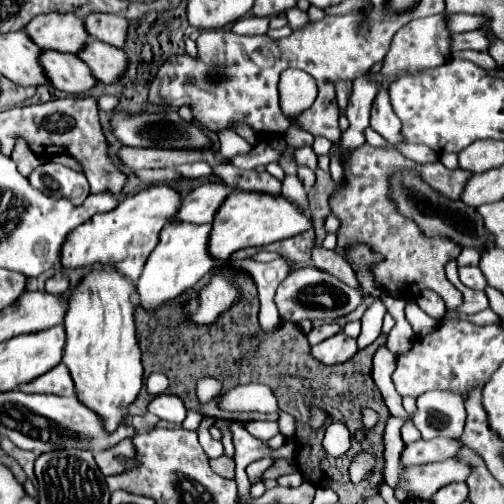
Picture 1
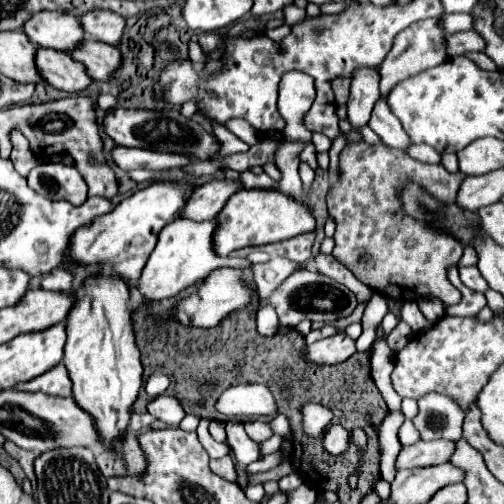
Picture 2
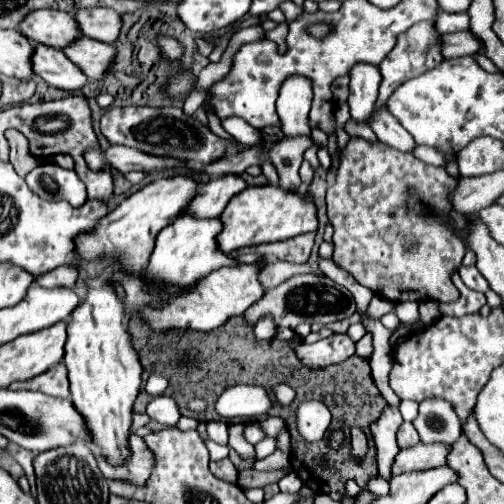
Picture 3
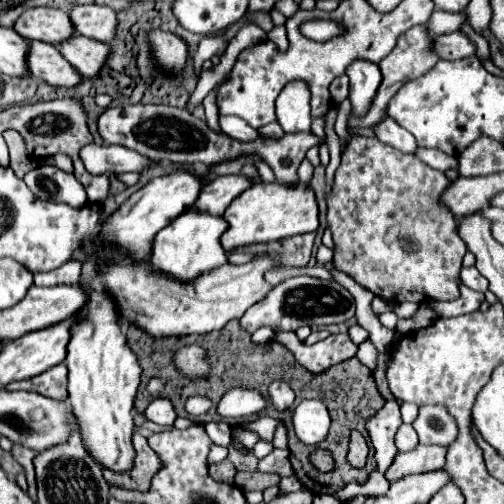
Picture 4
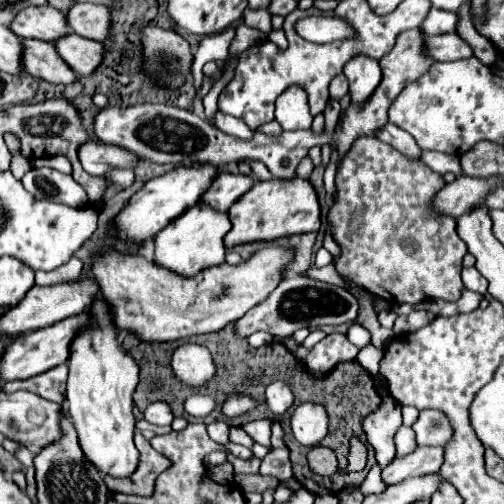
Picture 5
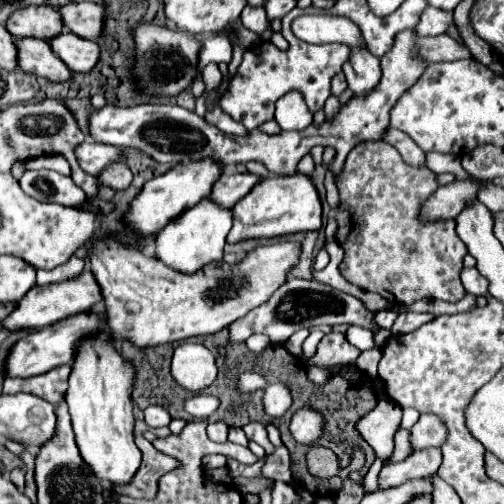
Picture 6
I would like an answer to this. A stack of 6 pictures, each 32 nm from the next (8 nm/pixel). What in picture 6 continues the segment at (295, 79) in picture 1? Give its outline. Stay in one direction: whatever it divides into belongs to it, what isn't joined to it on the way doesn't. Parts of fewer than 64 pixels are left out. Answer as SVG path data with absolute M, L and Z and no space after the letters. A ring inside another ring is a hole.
M288 92L276 102L276 122L282 130L304 130L312 124L312 112L300 92Z

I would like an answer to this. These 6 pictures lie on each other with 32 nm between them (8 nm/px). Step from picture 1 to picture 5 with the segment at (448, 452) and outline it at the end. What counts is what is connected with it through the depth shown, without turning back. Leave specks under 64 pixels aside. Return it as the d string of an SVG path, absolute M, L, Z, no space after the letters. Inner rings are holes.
M418 446L414 452L394 458L392 464L382 470L382 478L386 484L396 484L408 476L438 472L442 462L444 462L444 448Z

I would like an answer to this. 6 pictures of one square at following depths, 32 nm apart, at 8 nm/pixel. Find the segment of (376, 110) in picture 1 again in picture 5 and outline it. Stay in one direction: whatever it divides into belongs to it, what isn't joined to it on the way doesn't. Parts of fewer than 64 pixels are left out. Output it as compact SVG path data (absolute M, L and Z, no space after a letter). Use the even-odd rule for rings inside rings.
M386 122L386 124L380 128L378 138L380 138L382 142L394 146L394 148L400 150L402 154L410 156L410 158L420 158L420 148L418 148L416 140L414 140L408 132L404 132L404 130L398 128L396 124L392 124L392 122Z

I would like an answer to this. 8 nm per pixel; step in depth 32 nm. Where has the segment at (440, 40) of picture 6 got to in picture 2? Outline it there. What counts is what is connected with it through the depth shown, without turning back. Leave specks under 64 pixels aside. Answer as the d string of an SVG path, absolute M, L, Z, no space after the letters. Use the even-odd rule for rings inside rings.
M476 30L448 34L448 54L450 56L460 56L464 52L474 52L474 50L482 52L484 48L486 48L486 40Z

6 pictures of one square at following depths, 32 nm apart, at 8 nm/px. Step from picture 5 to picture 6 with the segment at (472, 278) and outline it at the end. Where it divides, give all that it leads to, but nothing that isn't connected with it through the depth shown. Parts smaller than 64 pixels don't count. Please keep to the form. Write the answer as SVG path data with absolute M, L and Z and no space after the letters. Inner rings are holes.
M464 268L460 278L462 278L462 284L464 284L466 292L472 292L476 296L486 296L488 294L488 280L484 276L480 276L480 272L476 268Z

